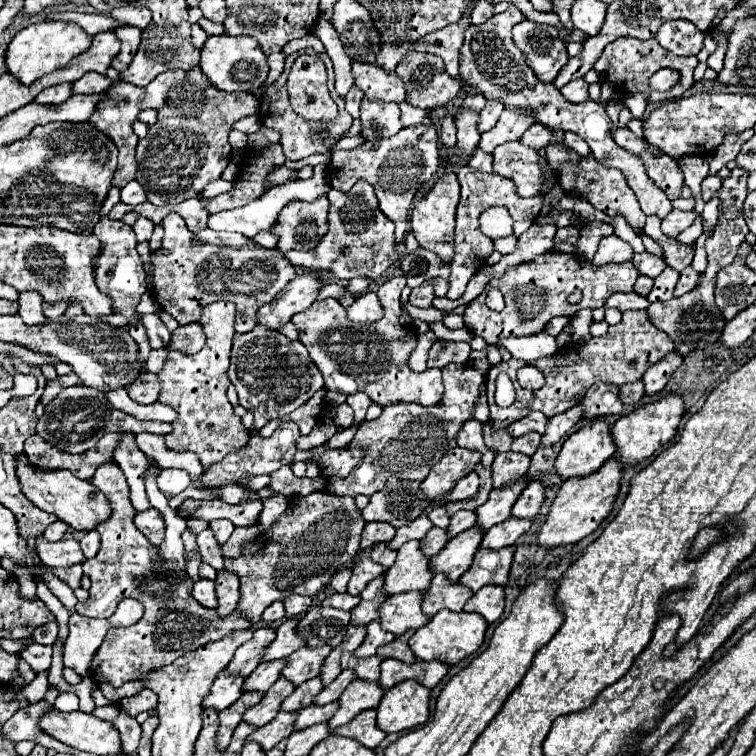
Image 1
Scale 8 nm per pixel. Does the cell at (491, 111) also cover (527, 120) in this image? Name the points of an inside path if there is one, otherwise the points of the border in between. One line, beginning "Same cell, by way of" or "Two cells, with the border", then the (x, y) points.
Two cells, with the border (481, 133), (486, 133), (487, 131), (489, 131), (489, 129), (492, 129), (498, 123), (501, 113), (506, 108)

